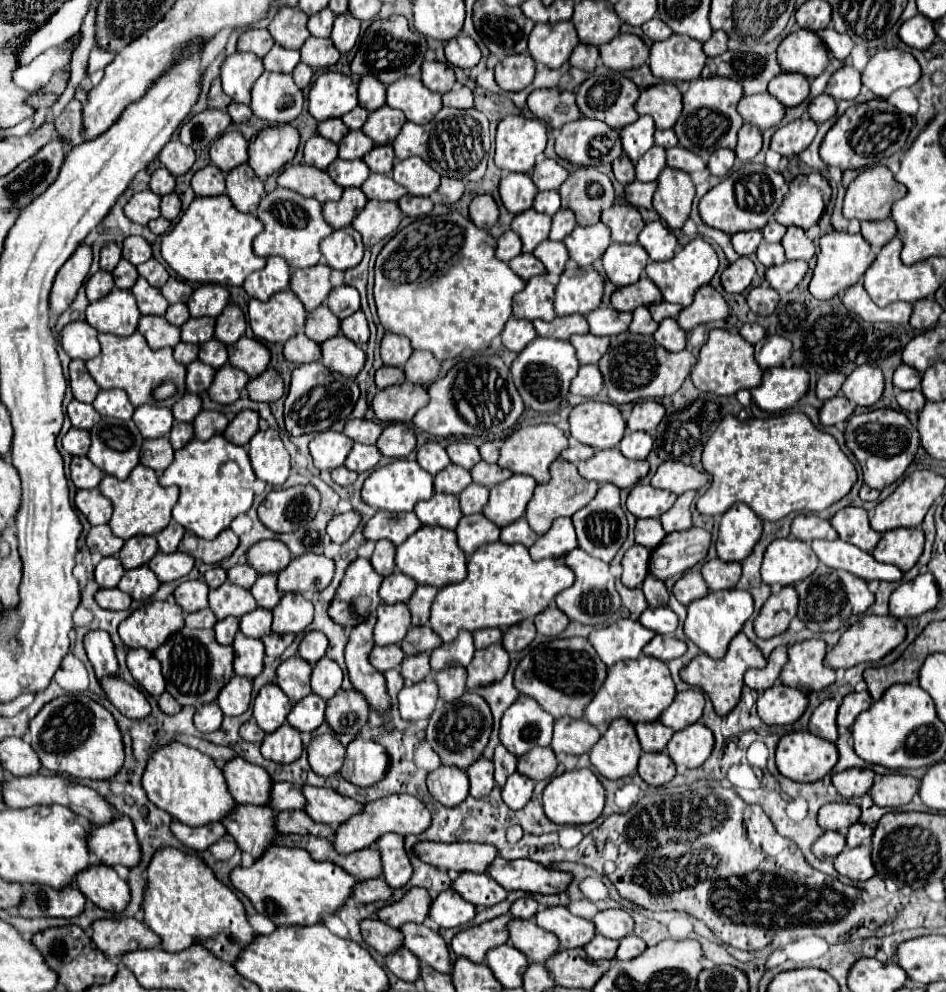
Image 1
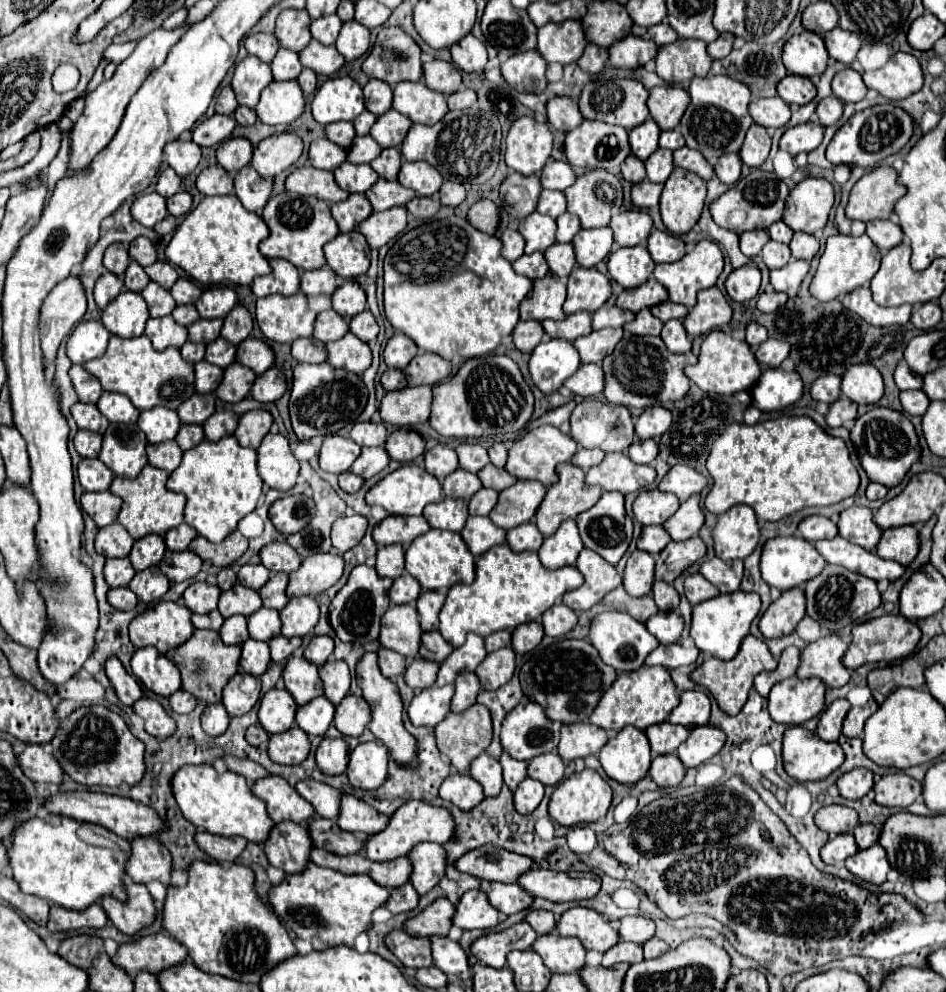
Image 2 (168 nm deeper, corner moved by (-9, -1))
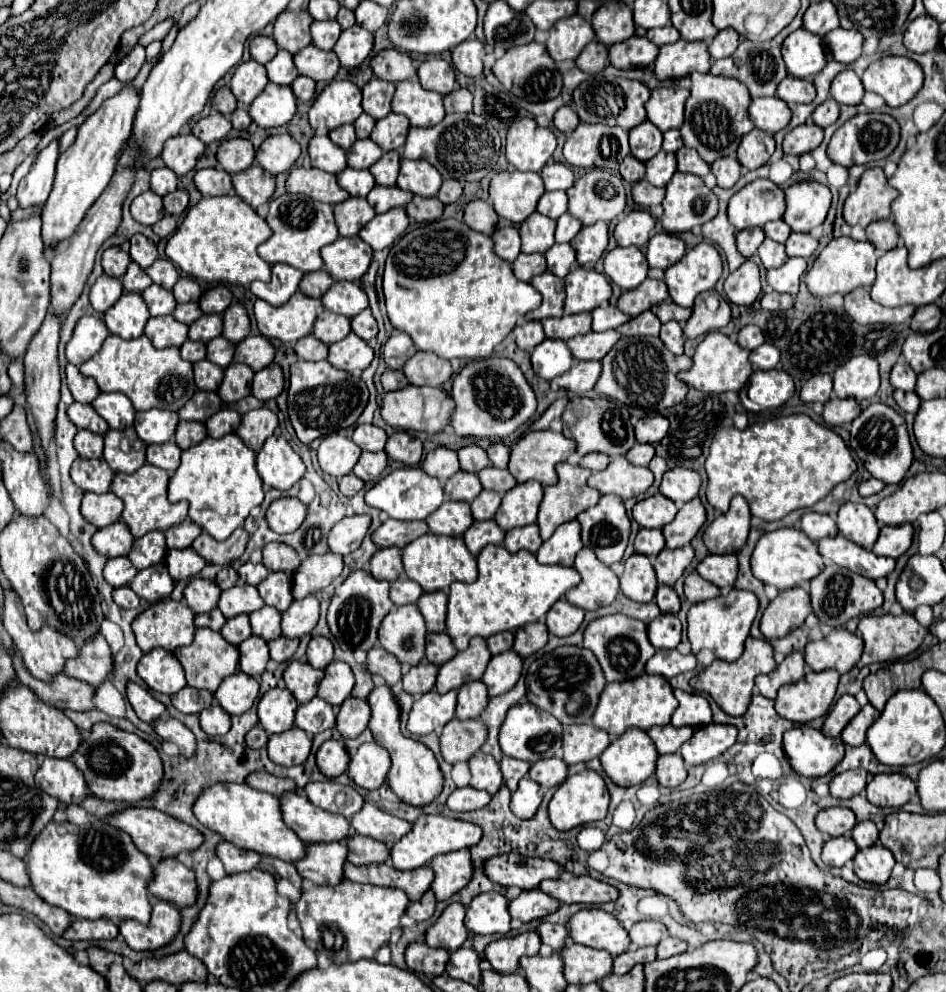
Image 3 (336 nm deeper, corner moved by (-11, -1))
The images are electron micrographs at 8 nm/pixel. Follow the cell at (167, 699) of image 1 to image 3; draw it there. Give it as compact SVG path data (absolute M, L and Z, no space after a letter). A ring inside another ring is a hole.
M184 687L176 695L172 695L172 705L182 713L200 713L202 709L210 707L212 693L198 691L194 687Z

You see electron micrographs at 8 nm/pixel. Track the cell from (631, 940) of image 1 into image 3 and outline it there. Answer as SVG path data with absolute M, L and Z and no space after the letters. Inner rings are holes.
M666 937L664 941L660 941L660 945L656 947L658 949L658 959L668 959L672 955L678 955L678 953L684 953L688 949L688 945L680 939L674 939L674 937Z

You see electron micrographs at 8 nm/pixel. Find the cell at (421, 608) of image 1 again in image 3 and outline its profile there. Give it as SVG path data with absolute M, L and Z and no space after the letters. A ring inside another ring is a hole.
M434 591L434 593L424 593L418 599L418 609L426 619L428 631L444 631L444 621L446 621L446 599L448 595L444 591Z

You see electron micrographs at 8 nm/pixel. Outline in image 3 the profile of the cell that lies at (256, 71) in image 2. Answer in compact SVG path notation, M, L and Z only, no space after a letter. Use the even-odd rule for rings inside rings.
M248 61L248 63L240 63L236 67L236 73L230 81L230 89L242 105L250 107L252 101L264 91L266 83L268 83L266 67L256 61Z

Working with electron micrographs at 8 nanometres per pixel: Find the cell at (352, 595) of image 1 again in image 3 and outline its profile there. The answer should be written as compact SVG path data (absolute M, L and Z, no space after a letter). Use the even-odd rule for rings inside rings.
M352 571L346 581L336 587L336 593L330 601L328 609L328 625L336 641L340 643L342 649L372 649L378 641L378 627L380 621L394 609L394 603L388 597L390 583L388 581L378 581L374 579L368 571Z

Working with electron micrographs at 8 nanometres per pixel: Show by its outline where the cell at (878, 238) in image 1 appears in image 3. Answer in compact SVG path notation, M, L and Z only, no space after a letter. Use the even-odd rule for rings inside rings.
M882 219L882 221L868 225L866 235L868 235L868 241L874 243L874 247L882 253L898 247L898 243L900 243L900 235L898 235L898 229L892 219Z

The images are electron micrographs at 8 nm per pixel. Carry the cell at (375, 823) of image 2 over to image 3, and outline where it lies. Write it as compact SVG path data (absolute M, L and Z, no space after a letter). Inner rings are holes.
M364 803L360 813L356 813L356 817L350 819L350 825L358 835L378 839L386 845L396 843L412 827L408 821L388 815L388 813L380 811L378 807L374 807L372 803Z

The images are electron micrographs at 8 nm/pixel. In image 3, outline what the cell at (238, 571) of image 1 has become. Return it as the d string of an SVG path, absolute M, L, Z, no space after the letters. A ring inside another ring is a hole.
M248 561L238 569L238 575L240 575L240 581L244 581L248 585L260 585L264 581L264 577L268 577L268 569L262 563L254 565Z

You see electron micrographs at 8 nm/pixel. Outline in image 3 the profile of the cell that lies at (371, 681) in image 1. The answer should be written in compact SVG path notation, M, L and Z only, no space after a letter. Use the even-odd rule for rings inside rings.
M382 685L380 689L372 689L368 695L368 705L372 709L372 719L370 719L368 727L374 735L374 741L378 745L382 745L392 757L392 767L388 771L388 785L392 787L392 791L402 801L406 801L410 805L426 805L426 803L434 801L444 785L442 771L438 767L434 753L426 745L402 735L402 731L400 731L400 705L398 705L396 697L392 695L390 687Z

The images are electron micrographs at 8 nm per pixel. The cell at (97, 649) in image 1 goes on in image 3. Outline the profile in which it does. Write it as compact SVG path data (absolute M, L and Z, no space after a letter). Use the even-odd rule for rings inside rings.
M132 681L126 683L126 697L128 697L132 709L136 711L136 715L146 723L152 723L154 719L158 719L166 713L166 707L160 701L156 701L144 687L140 687Z

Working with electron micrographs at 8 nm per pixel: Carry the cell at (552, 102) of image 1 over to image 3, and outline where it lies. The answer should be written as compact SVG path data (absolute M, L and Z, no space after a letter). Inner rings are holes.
M570 105L558 107L558 111L554 115L554 125L556 125L558 131L568 135L568 133L572 133L572 129L578 127L578 123L580 123L580 119L576 117L576 113L574 113L574 109Z

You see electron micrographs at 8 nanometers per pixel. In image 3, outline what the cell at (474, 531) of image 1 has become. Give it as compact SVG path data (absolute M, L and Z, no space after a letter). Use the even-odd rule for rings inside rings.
M494 519L490 521L474 521L468 531L462 535L462 539L466 541L466 547L470 549L470 553L476 557L486 545L502 545L504 543L504 529L500 529L496 525Z

